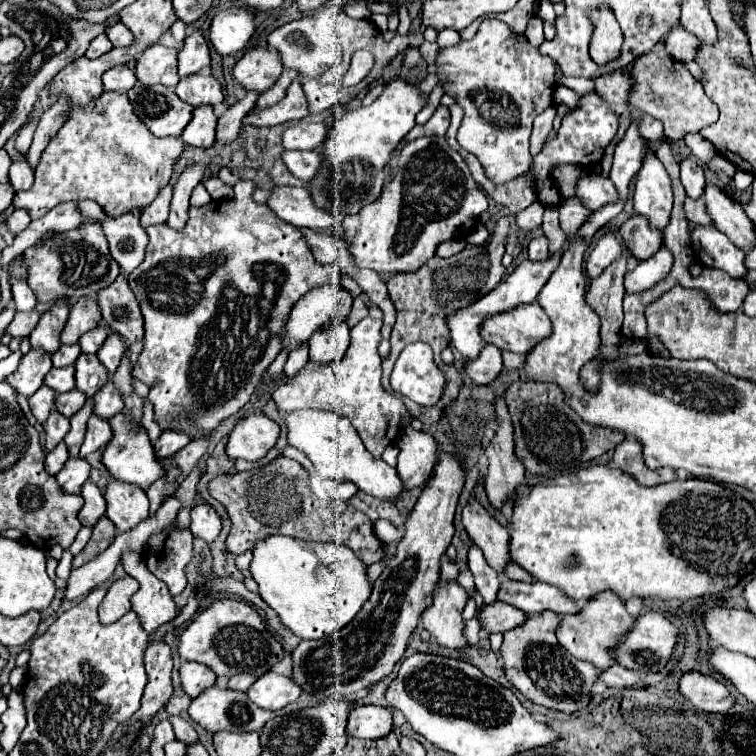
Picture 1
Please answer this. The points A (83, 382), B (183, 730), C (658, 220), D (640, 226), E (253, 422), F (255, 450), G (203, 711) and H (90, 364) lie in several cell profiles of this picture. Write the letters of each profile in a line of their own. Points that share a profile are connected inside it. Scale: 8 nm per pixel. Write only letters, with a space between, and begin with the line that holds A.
A H
B
C
D
E F
G

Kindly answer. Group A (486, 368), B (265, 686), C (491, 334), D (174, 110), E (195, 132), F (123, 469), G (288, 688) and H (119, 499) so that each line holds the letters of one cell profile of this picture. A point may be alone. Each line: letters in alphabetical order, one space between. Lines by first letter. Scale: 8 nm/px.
A
B G
C
D
E
F
H

